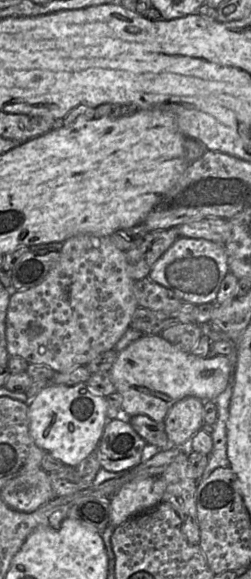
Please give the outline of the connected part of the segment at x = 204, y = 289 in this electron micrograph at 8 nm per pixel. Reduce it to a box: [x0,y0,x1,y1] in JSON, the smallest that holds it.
[148,237,229,305]

